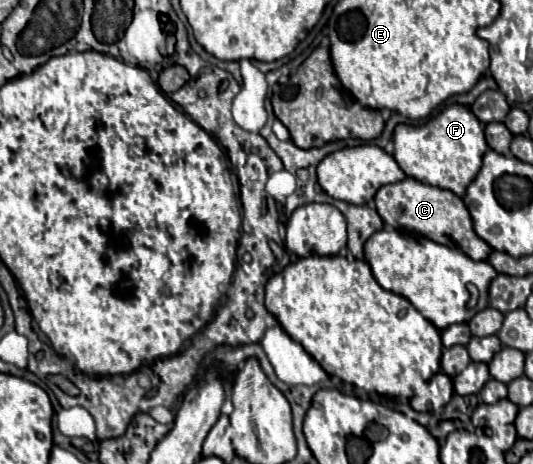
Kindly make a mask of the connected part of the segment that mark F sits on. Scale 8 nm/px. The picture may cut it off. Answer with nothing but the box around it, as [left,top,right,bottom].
[394,104,488,198]

